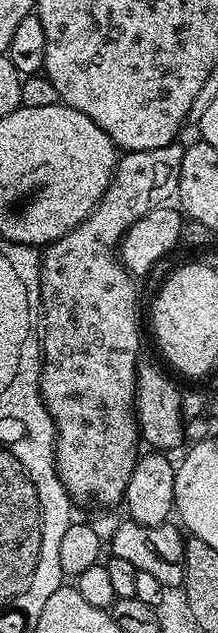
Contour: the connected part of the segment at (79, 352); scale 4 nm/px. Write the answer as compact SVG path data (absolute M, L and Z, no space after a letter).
M177 141L170 145L162 145L162 149L146 149L145 151L129 151L121 154L116 160L116 174L112 176L106 193L98 201L98 205L86 218L70 233L58 237L58 241L49 243L43 248L40 256L40 326L44 335L44 347L42 346L42 362L40 364L40 396L44 402L44 408L50 413L52 423L56 427L56 472L62 481L62 485L68 491L68 498L73 504L101 503L108 507L111 503L119 504L126 493L126 485L130 485L130 473L134 473L134 465L138 458L138 452L142 447L140 438L140 425L136 420L136 369L141 362L140 356L140 315L136 312L136 283L137 280L124 268L118 254L118 244L124 234L146 213L165 206L168 199L178 192L178 181L182 173L182 157L185 144Z

